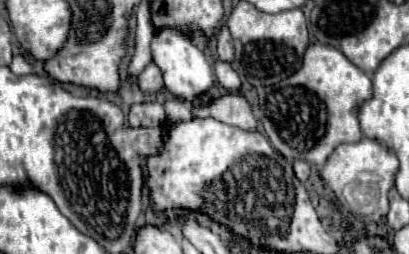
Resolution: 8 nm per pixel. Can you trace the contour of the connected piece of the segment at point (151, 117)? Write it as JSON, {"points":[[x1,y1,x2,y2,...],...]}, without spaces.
{"points":[[158,101,130,107,128,123,132,127,156,127,156,125,162,125,162,121,164,121,164,107]]}

